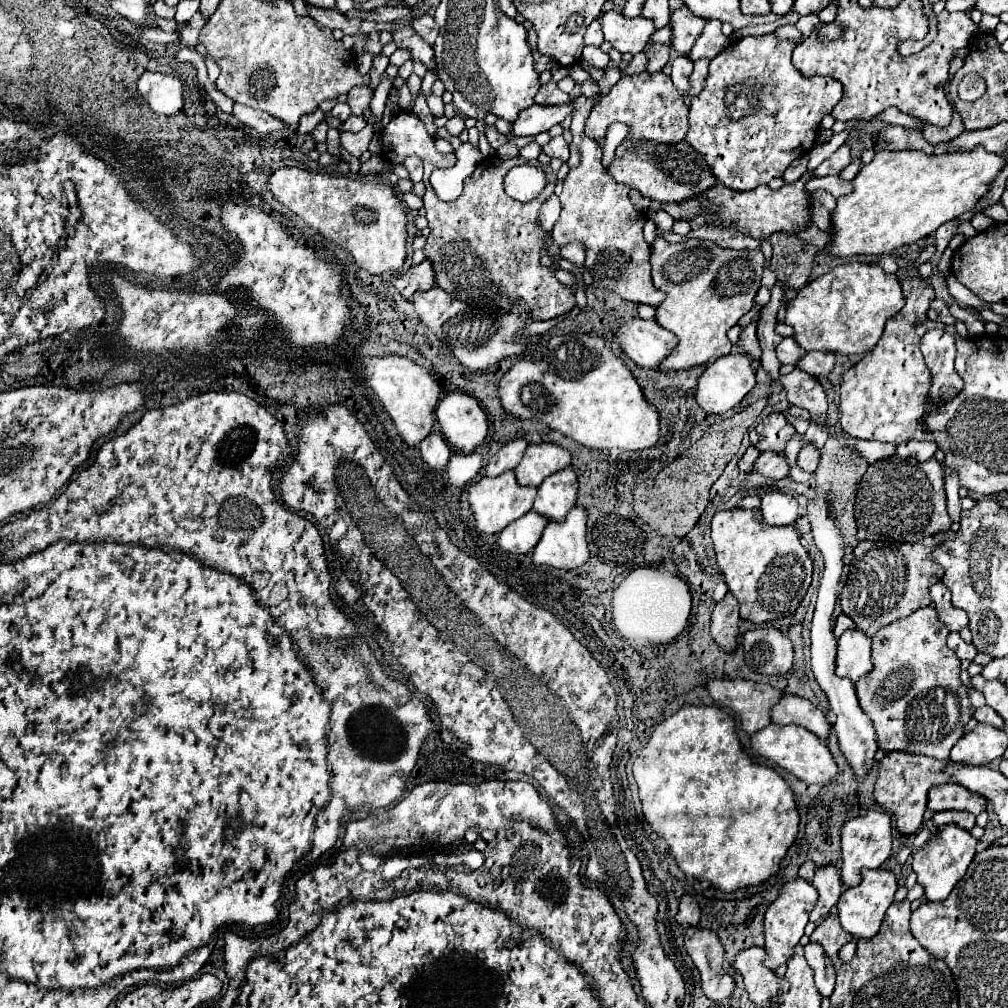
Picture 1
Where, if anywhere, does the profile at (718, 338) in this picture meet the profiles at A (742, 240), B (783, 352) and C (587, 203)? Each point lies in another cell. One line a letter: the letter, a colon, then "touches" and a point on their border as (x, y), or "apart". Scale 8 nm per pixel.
A: touches (709, 240)
B: apart
C: touches (653, 283)

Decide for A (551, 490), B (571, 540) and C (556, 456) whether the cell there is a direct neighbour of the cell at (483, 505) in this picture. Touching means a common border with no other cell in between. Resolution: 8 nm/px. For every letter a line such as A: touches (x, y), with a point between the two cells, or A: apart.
A: touches (534, 498)
B: apart
C: touches (518, 482)

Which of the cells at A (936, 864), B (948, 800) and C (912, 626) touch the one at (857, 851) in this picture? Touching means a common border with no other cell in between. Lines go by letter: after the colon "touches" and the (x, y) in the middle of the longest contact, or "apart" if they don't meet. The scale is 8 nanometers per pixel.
A: apart
B: apart
C: apart

